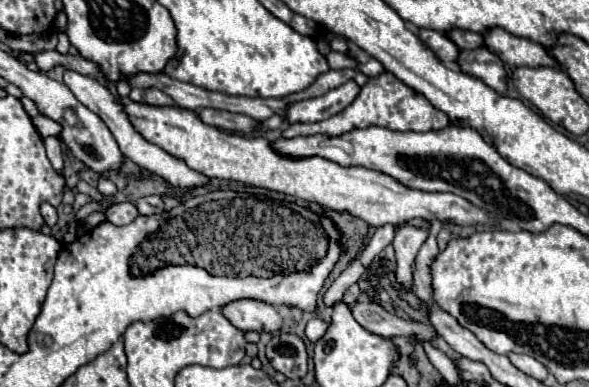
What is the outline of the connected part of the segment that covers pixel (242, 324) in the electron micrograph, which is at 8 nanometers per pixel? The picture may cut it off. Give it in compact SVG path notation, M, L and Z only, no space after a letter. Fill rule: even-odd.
M236 300L222 308L224 316L232 320L232 324L240 330L256 330L256 332L278 332L282 328L282 316L274 306L258 302L258 300Z

